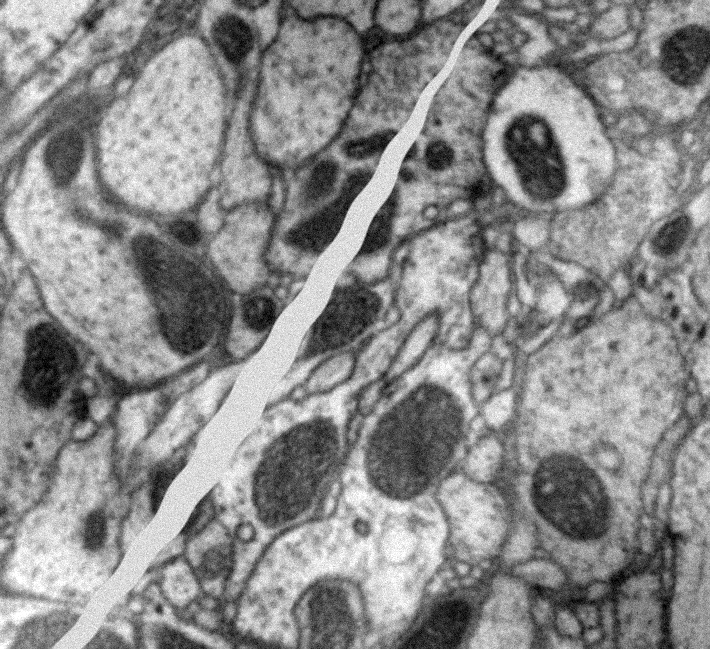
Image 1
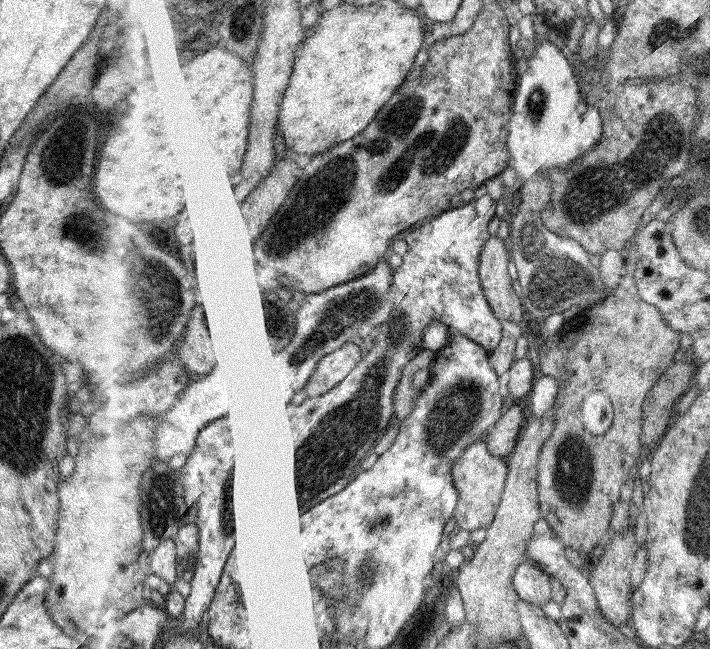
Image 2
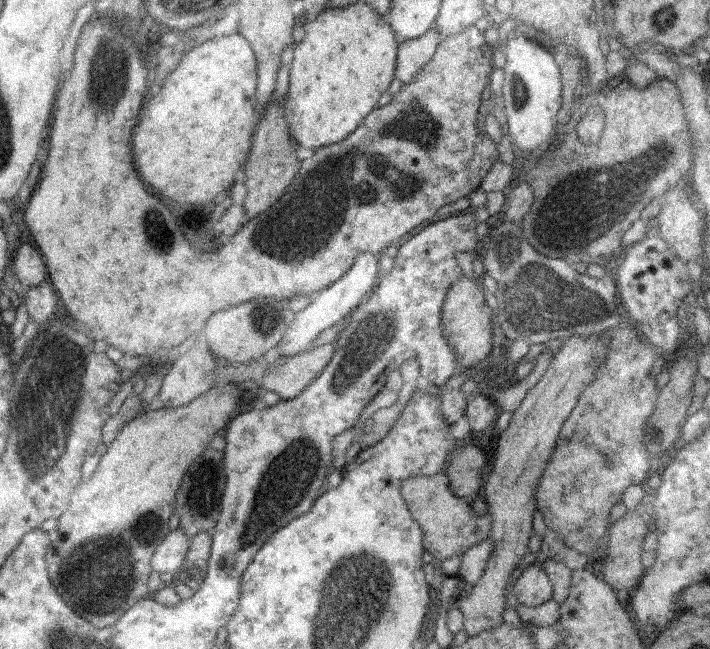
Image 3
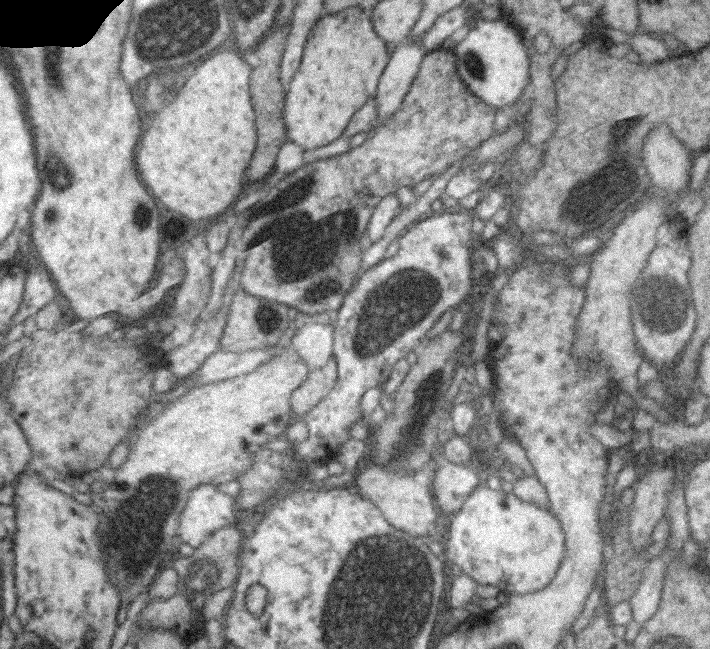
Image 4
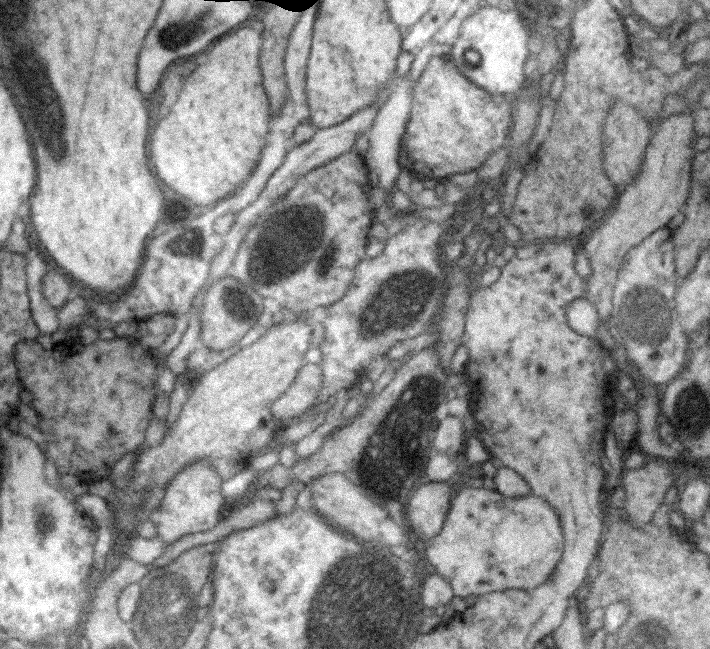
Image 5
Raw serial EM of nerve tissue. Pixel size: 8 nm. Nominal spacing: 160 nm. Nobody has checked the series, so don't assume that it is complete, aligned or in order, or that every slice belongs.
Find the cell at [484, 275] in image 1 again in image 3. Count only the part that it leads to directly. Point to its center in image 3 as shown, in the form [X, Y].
[466, 322]

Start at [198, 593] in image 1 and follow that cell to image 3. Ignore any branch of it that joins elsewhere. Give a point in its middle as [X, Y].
[170, 556]

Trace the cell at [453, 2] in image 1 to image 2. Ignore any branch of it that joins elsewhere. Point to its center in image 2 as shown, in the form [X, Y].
[464, 21]

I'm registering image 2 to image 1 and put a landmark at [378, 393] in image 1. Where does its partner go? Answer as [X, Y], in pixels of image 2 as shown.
[416, 357]

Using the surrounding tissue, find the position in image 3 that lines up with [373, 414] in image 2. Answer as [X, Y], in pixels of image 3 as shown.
[328, 438]

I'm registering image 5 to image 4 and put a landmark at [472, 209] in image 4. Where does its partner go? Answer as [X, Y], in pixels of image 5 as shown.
[467, 211]

